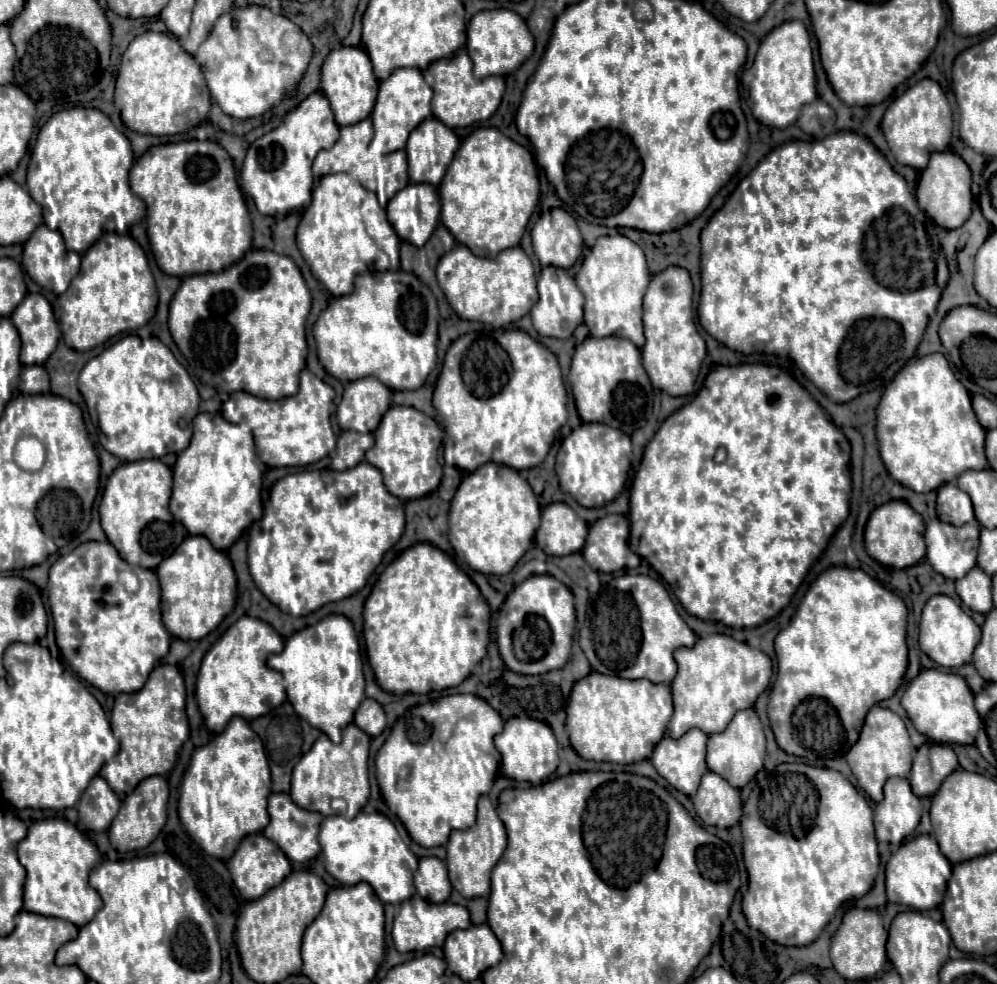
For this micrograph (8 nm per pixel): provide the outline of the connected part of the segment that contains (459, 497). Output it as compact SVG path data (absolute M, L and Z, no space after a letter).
M488 462L468 474L460 488L456 490L456 496L452 498L450 506L450 544L456 558L462 562L468 562L468 566L482 574L508 574L514 564L526 554L530 548L534 534L540 526L540 506L538 500L528 486L528 482L512 468L500 466L494 462Z

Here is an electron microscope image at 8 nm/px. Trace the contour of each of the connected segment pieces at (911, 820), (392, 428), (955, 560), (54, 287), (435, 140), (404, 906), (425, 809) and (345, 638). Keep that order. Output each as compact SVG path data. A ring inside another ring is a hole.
M890 778L884 786L884 800L874 808L876 838L880 842L900 844L920 824L922 804L912 794L906 778Z
M392 406L384 414L380 426L374 432L376 444L366 452L366 460L376 466L390 494L400 500L414 500L434 492L442 478L442 468L436 460L442 444L442 428L426 414L408 406Z
M932 518L926 522L926 560L932 564L932 568L950 578L950 580L958 580L964 578L964 574L968 574L968 570L972 570L976 566L976 556L978 556L978 546L980 546L980 524L976 520L964 524L964 526L952 526L942 522L940 518ZM950 538L956 538L956 542L950 542Z
M42 224L23 245L21 265L36 284L52 290L54 294L62 294L68 288L70 280L80 272L80 254L68 252L64 246L64 238Z
M436 118L424 120L416 130L412 130L406 144L410 180L438 186L458 146L460 140L452 128Z
M412 896L410 900L400 904L400 912L394 918L392 938L394 938L394 946L398 952L418 952L418 950L426 950L432 946L442 946L444 938L452 930L468 928L468 926L470 926L470 916L464 906L450 904L450 902L432 904L432 902L424 902L424 898L420 896Z
M474 694L444 696L434 704L428 702L414 706L398 718L388 740L378 750L374 766L382 796L390 812L402 820L416 844L424 848L446 846L452 830L466 830L476 824L478 798L490 792L500 770L500 754L494 748L494 736L500 734L502 728L502 716L486 700Z
M332 614L320 620L316 626L308 626L302 632L294 634L286 640L286 646L280 654L272 654L268 658L268 666L274 668L282 676L282 686L286 688L288 702L292 702L294 710L304 718L310 726L324 732L332 742L342 740L342 730L353 722L360 702L364 700L364 674L362 674L362 658L358 640L352 628L352 622L346 616Z

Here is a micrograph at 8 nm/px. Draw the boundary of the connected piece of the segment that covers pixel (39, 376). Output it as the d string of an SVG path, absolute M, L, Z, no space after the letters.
M24 366L20 374L20 390L24 394L48 394L50 382L42 366Z

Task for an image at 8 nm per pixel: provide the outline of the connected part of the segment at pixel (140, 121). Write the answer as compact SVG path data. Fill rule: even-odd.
M144 32L130 42L122 56L114 104L128 128L140 134L172 136L186 132L208 118L210 94L198 62L172 34Z

